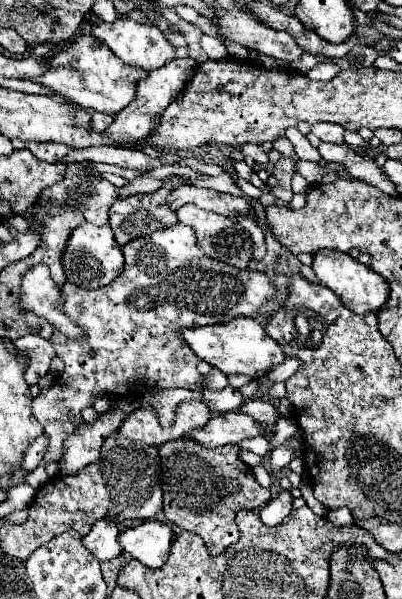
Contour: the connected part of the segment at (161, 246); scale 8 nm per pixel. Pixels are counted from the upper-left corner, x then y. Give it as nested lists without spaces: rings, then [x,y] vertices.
[[[178,223],[176,227],[154,231],[146,237],[138,237],[126,243],[122,247],[122,255],[124,255],[124,269],[118,275],[118,279],[114,279],[110,285],[96,289],[96,291],[82,289],[74,283],[66,283],[62,287],[62,293],[64,293],[62,313],[74,319],[78,327],[84,329],[84,337],[74,341],[54,329],[54,333],[48,339],[48,343],[52,345],[56,355],[62,357],[66,367],[50,389],[40,391],[38,397],[32,399],[32,413],[42,423],[44,435],[48,435],[50,439],[42,463],[30,472],[24,481],[34,489],[48,482],[50,478],[46,473],[46,463],[60,461],[64,439],[78,427],[78,423],[82,423],[80,411],[90,407],[90,403],[98,395],[110,393],[116,397],[126,397],[126,393],[136,387],[140,389],[152,389],[152,387],[196,389],[202,383],[202,375],[196,371],[196,365],[200,359],[182,341],[178,331],[184,327],[226,323],[240,315],[244,317],[258,315],[260,307],[268,303],[268,299],[272,299],[276,291],[264,273],[258,273],[252,269],[234,269],[234,267],[228,267],[224,263],[218,263],[206,257],[196,245],[194,231],[182,223]]]

